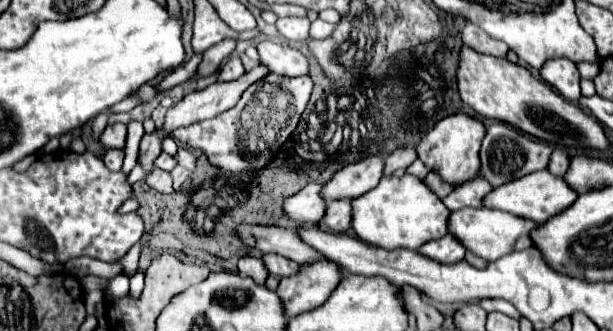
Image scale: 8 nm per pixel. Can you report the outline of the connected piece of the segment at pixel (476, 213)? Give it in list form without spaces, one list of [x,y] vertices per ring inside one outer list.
[[[463,208],[463,210],[453,212],[449,218],[449,232],[455,232],[455,236],[459,236],[459,240],[463,240],[463,244],[467,244],[467,250],[481,256],[487,262],[499,260],[515,250],[523,250],[523,248],[533,246],[531,232],[537,226],[539,224],[533,220],[519,218],[509,212],[493,210],[493,208]]]

